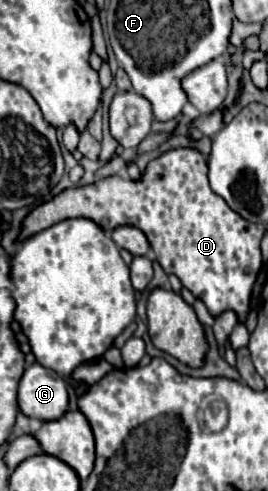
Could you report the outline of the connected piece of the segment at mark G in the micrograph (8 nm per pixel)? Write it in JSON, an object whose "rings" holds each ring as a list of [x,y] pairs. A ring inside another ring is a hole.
{"rings":[[[33,363],[19,383],[19,409],[39,421],[55,421],[67,411],[69,395],[65,381],[53,369]]]}

